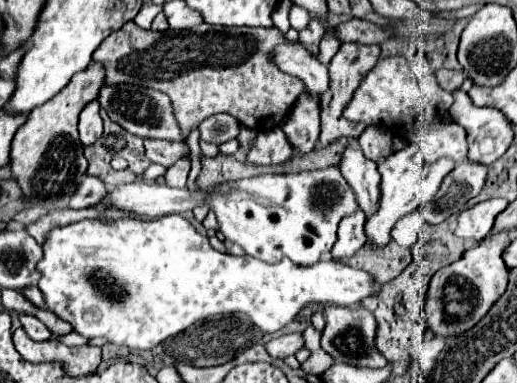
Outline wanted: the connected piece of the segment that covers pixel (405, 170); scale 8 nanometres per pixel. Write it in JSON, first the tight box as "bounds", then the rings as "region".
{"bounds":[365,145,455,249],"region":[[[409,145],[401,151],[395,151],[395,155],[391,155],[389,159],[383,159],[377,165],[377,171],[381,175],[381,199],[379,199],[379,207],[375,209],[375,215],[369,215],[365,221],[365,235],[367,235],[367,245],[371,249],[381,249],[387,243],[391,243],[391,231],[395,227],[395,223],[413,213],[419,205],[423,205],[425,201],[431,201],[435,191],[439,189],[439,183],[445,179],[445,175],[455,167],[455,163],[451,159],[439,159],[437,163],[423,163],[423,159],[419,159],[415,153],[417,147]]]}

